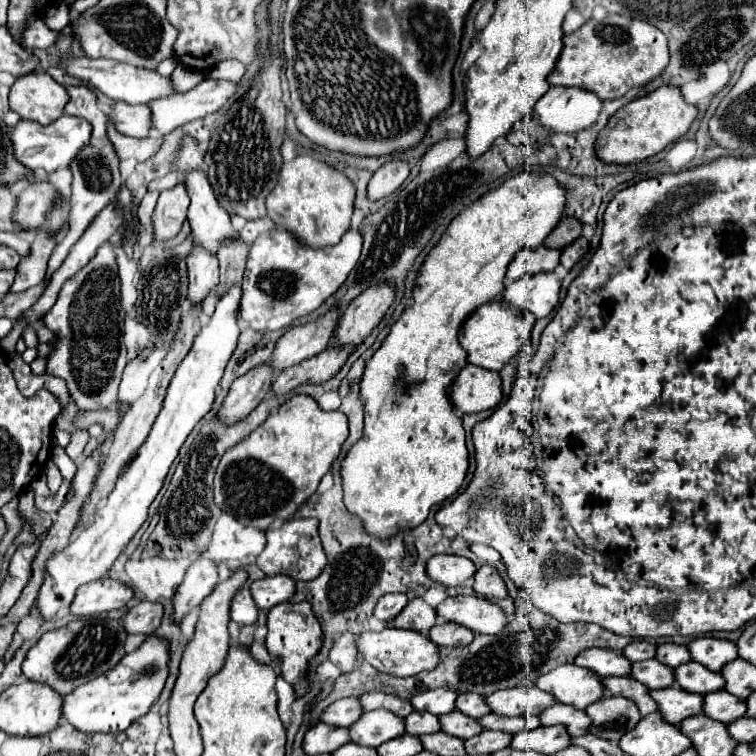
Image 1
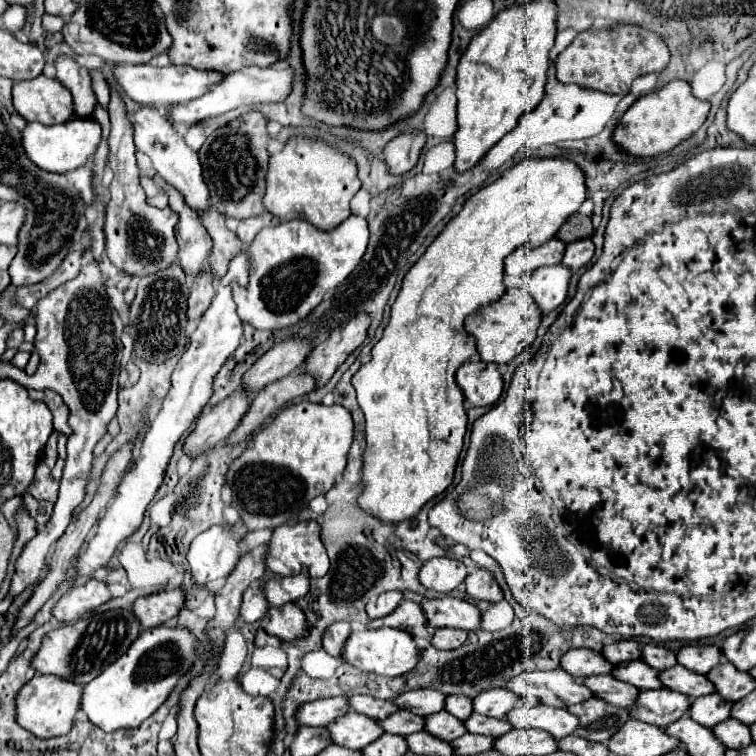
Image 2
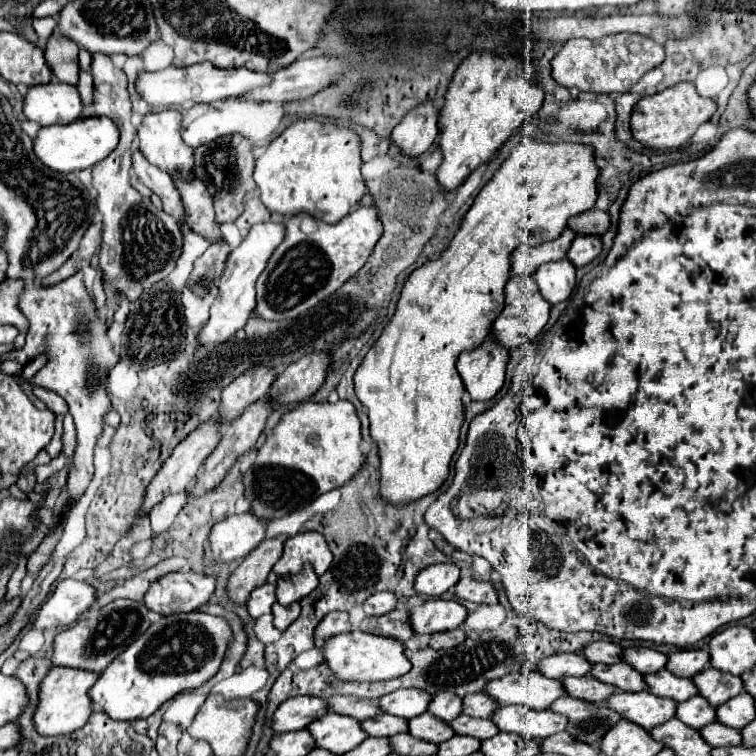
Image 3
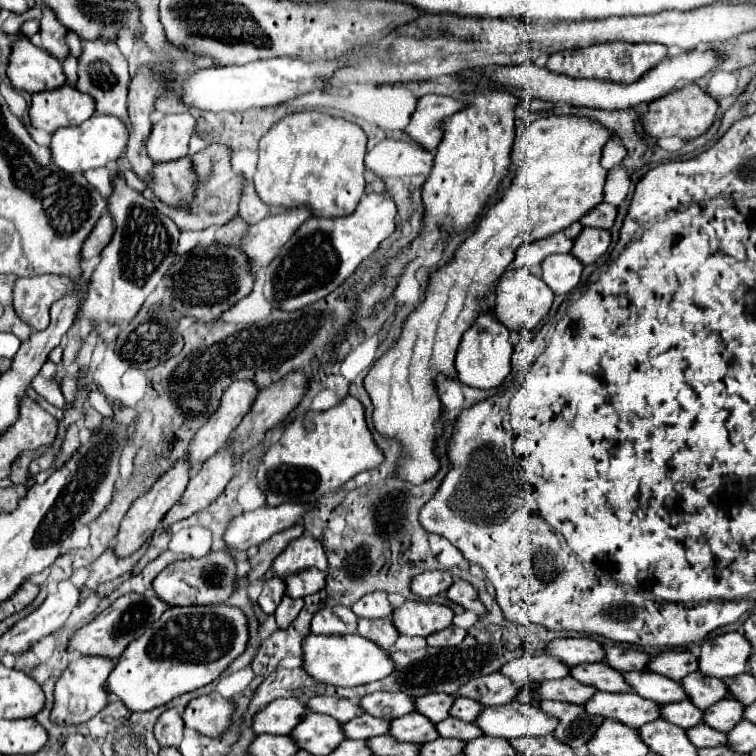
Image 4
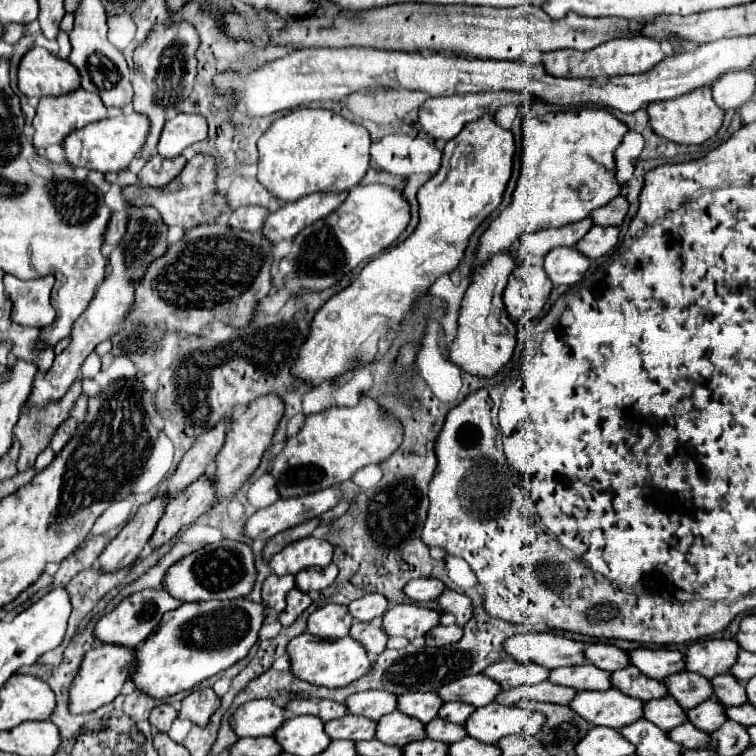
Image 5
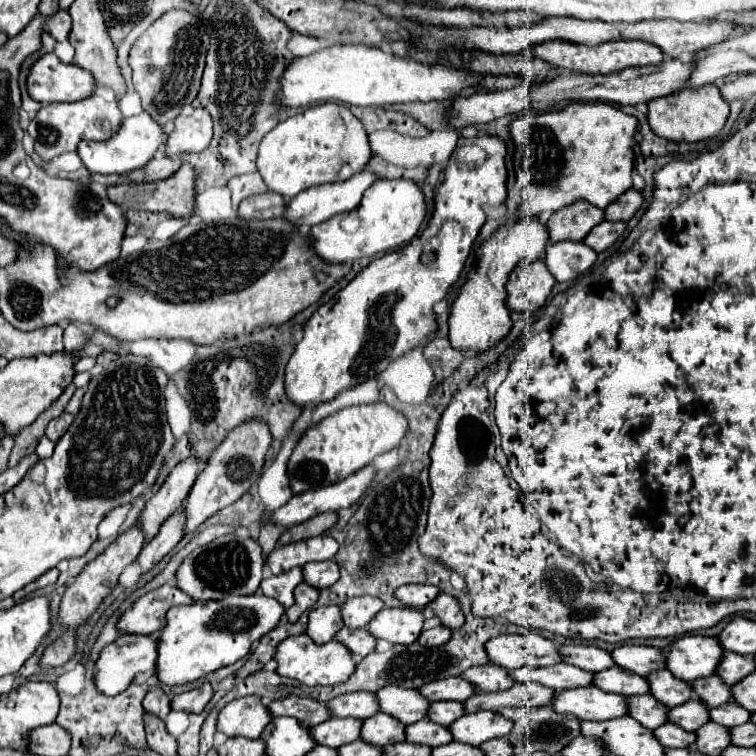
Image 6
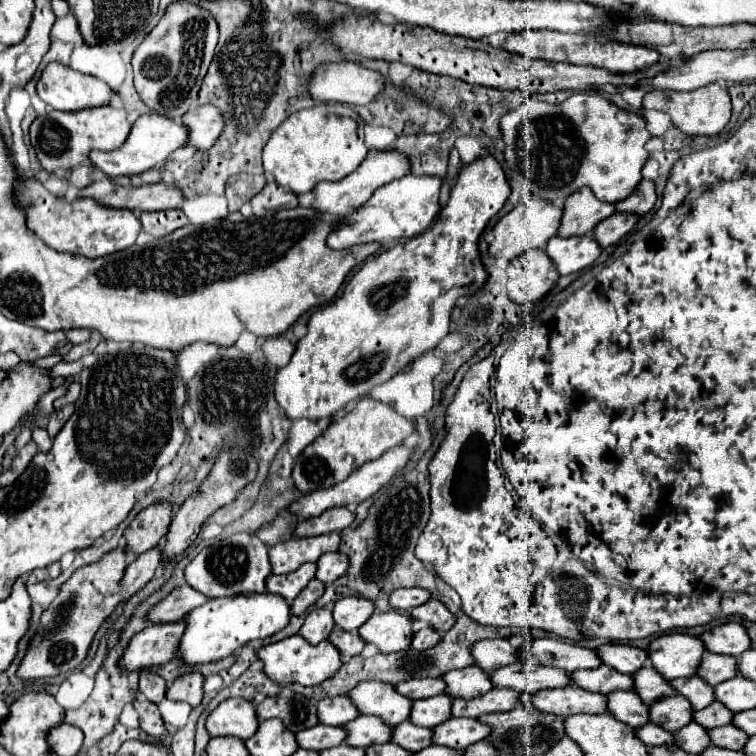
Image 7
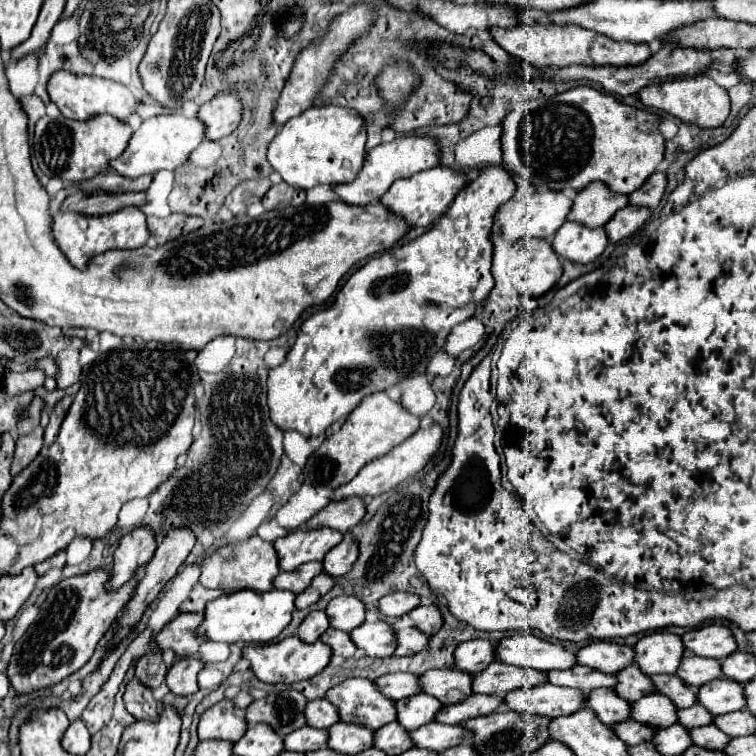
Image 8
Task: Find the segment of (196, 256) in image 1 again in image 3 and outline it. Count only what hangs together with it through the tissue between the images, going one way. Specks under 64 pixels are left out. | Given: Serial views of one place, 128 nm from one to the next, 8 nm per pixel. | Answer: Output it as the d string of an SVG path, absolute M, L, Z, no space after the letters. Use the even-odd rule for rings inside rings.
M134 146L134 156L132 156L132 168L136 170L138 178L154 192L160 196L162 204L164 204L164 212L170 214L178 228L182 232L188 232L188 222L186 222L186 208L182 206L182 196L178 194L178 188L174 186L170 174L166 174L164 170L158 170L156 166L152 166L142 152L138 150L138 146Z

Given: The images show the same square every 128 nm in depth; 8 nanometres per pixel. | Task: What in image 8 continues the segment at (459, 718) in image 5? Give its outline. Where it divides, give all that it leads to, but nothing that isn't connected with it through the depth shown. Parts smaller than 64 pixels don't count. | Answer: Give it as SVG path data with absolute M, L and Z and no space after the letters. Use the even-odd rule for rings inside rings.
M416 694L414 698L404 698L396 702L398 710L398 722L408 730L416 730L428 722L436 720L436 714L440 712L442 702L430 694Z

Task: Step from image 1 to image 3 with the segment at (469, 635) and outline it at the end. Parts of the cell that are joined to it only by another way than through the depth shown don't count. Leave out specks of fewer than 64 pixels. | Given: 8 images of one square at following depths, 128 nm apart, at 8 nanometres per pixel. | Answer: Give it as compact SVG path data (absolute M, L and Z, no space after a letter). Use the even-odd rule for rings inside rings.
M456 628L456 630L448 630L448 632L438 632L430 638L430 646L434 650L442 650L442 648L454 648L464 640L464 630Z

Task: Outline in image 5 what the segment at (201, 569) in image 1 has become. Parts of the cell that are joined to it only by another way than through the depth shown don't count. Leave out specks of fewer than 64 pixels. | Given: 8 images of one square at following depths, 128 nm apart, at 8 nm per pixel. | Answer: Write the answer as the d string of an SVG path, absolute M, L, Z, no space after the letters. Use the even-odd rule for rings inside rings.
M326 488L310 496L276 500L272 506L258 510L244 524L244 536L250 540L270 540L274 534L298 526L310 518L318 518L338 504L340 488Z

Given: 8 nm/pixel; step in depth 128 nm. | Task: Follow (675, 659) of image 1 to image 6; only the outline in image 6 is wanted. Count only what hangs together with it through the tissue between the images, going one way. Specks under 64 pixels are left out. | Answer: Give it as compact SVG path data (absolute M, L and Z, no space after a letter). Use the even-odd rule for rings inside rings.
M564 644L562 650L562 660L566 664L572 664L572 666L578 666L582 670L590 670L590 672L602 672L602 670L608 670L614 664L614 658L602 650L602 648L596 648L596 646L586 646L586 644Z

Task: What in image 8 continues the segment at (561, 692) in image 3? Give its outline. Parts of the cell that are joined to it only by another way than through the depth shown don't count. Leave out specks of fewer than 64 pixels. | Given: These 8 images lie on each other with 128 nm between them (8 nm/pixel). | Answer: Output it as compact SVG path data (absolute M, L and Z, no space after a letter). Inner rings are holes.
M402 672L386 674L374 682L382 690L382 694L386 694L388 698L394 698L394 700L410 698L410 696L416 696L422 692L422 684L416 674L402 674Z

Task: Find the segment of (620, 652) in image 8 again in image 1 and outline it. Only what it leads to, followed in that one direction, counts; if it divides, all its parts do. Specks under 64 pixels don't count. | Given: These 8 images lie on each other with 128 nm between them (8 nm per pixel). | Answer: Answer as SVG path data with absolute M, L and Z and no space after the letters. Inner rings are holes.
M698 638L688 644L692 660L704 664L706 668L718 672L722 666L738 658L738 646L722 638Z

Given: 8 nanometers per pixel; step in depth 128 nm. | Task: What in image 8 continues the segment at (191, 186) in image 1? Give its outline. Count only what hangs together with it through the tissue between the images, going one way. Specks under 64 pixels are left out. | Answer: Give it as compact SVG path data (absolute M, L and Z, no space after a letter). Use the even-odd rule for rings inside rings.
M230 90L202 104L198 110L198 118L206 128L206 138L220 140L232 134L240 122L240 112L242 112L242 104Z

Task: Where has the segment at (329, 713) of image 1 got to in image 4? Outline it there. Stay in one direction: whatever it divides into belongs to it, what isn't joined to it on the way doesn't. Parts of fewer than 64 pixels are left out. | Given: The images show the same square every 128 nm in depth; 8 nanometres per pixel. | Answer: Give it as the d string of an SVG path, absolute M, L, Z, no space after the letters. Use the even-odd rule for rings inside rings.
M280 698L270 702L254 716L256 734L290 734L306 716L308 706L298 698Z

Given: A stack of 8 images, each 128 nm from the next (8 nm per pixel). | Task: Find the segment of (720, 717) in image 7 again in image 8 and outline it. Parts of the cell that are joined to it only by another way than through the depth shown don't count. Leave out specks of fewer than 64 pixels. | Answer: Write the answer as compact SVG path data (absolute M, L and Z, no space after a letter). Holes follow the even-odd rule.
M694 704L694 706L686 708L686 710L680 710L678 718L680 718L680 722L682 722L686 728L698 728L698 726L708 726L708 724L712 724L716 716L714 716L712 712L708 712L702 704Z

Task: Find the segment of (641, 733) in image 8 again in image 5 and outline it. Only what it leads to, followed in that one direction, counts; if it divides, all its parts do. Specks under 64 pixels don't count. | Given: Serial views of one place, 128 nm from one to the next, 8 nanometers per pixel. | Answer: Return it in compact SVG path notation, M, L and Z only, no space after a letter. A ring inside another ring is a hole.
M684 722L682 726L676 726L668 734L674 742L680 742L682 748L708 748L708 744L710 744L710 734L698 730L690 722Z

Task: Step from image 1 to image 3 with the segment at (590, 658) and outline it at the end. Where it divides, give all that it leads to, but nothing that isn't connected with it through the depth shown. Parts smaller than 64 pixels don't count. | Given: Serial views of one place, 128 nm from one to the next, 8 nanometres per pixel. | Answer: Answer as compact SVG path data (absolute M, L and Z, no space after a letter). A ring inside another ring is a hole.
M576 652L566 654L554 654L542 662L540 672L550 678L568 678L568 676L588 676L592 670L592 664Z

